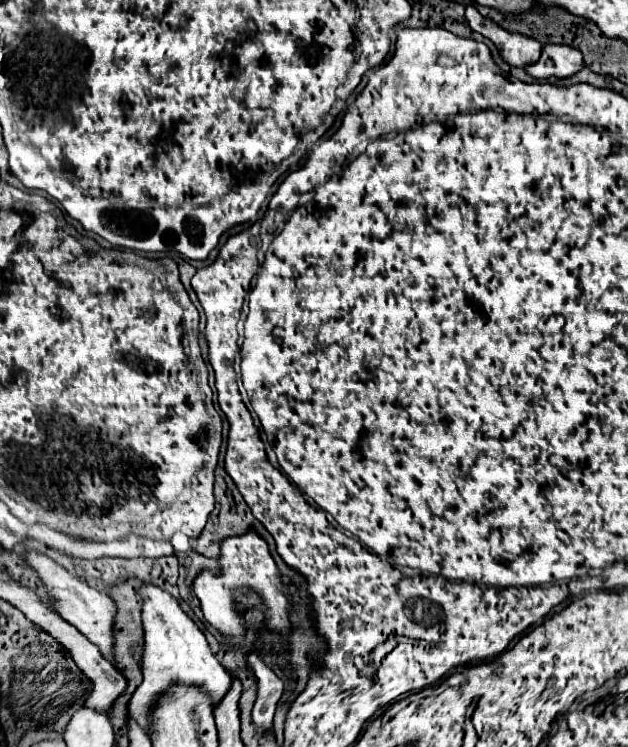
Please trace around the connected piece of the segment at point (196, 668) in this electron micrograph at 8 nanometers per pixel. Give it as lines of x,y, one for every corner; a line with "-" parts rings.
144,583
142,585
142,623
144,623
144,655
142,655
142,673
144,681
134,691
130,701
130,717
146,731
152,731
154,705
174,687
174,685
192,685
208,693
212,707
228,693
232,677
212,655
204,633
198,625
180,609
178,601
164,589

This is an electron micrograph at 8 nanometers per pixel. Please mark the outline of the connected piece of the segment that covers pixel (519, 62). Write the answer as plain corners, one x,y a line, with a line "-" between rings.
466,5
466,19
468,19
468,25
476,33
488,37
500,49
502,57
510,65
524,67
524,65
528,65
528,63
532,63
540,57
540,51
542,51
540,41
536,41
534,37
522,35
522,33
506,31
496,21
492,21
488,17
482,17
474,5

